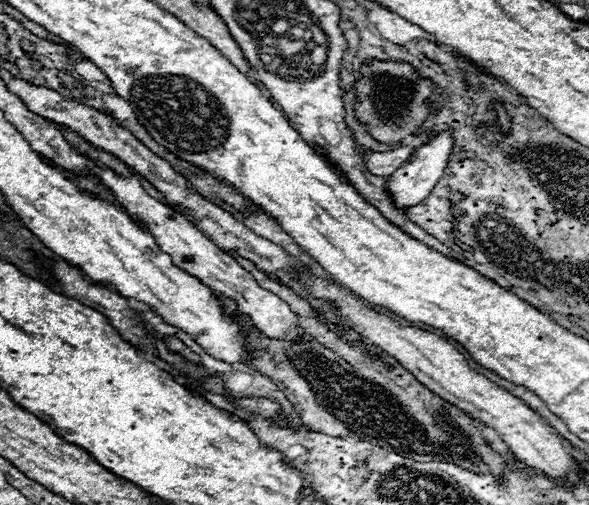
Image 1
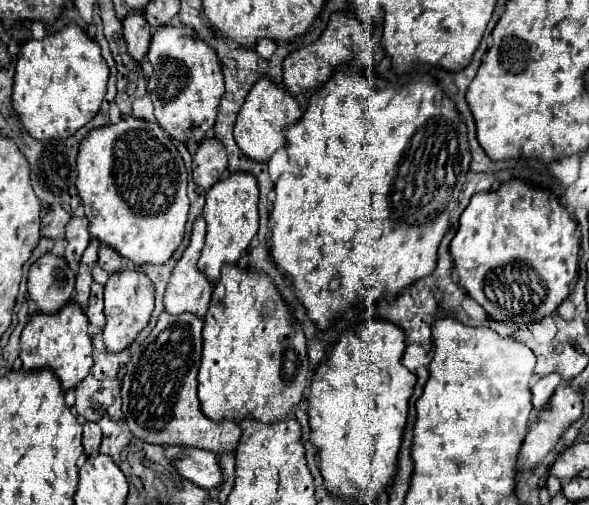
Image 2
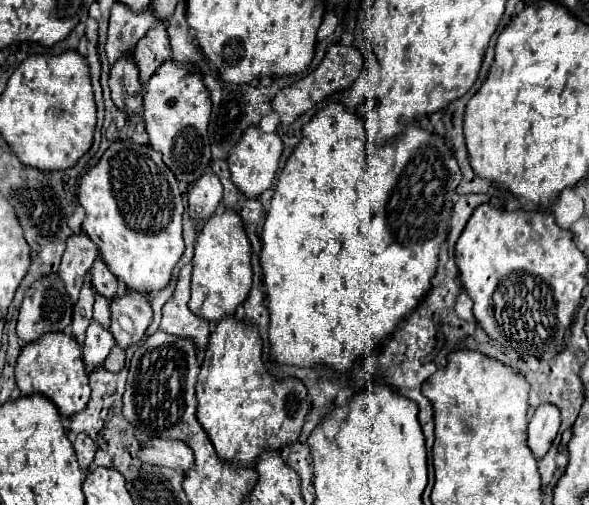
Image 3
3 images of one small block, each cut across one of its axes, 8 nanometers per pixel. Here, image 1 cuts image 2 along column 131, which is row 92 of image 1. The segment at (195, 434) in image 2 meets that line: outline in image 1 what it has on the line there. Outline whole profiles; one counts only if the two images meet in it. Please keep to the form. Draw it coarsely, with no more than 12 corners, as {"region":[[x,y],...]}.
{"region":[[410,64],[360,70],[356,116],[386,144],[428,116],[432,82]]}

